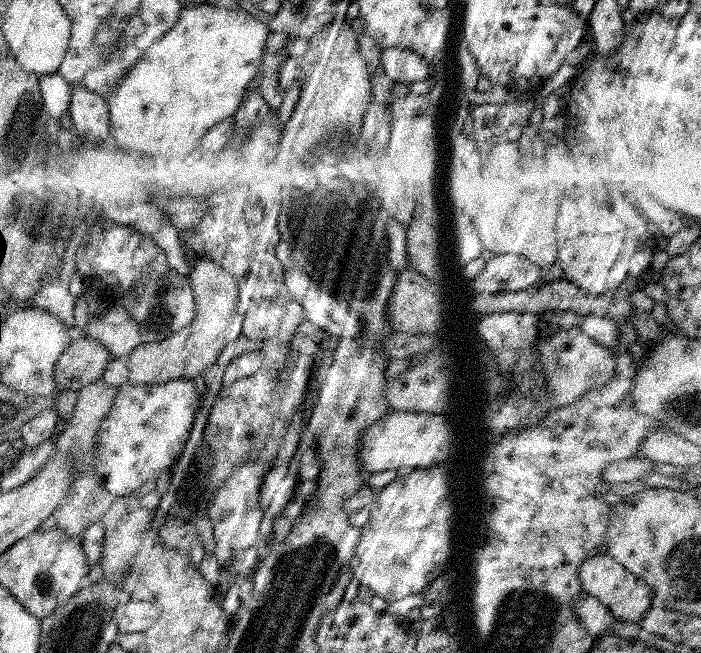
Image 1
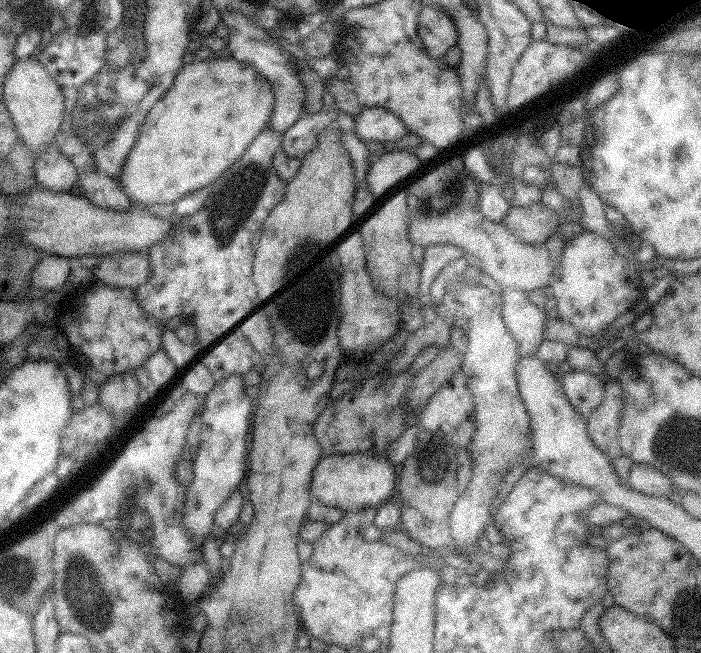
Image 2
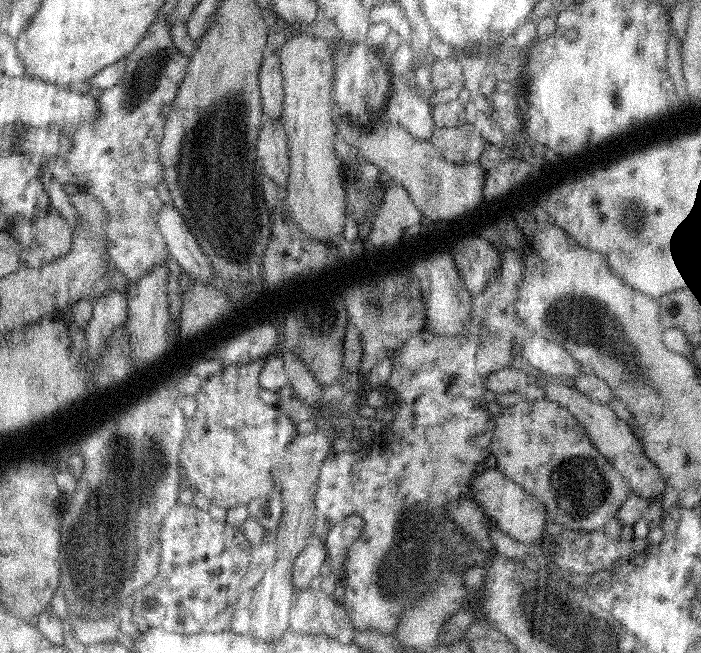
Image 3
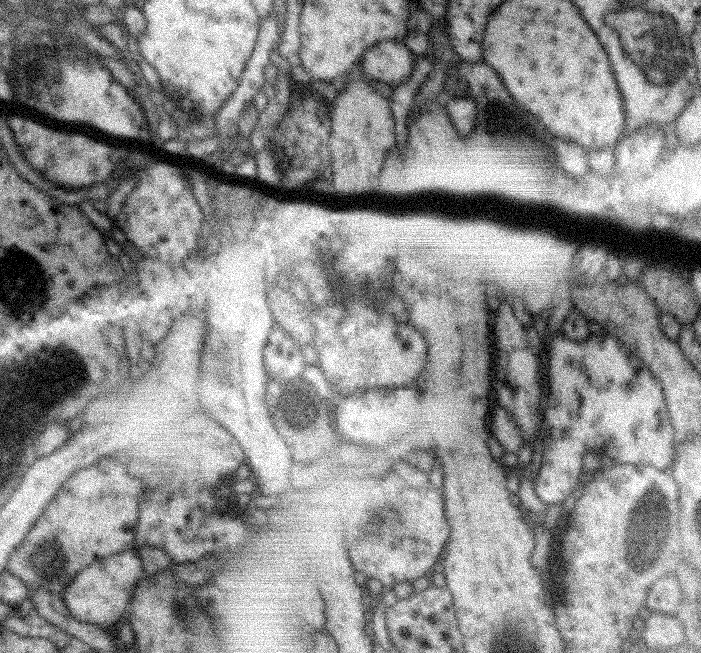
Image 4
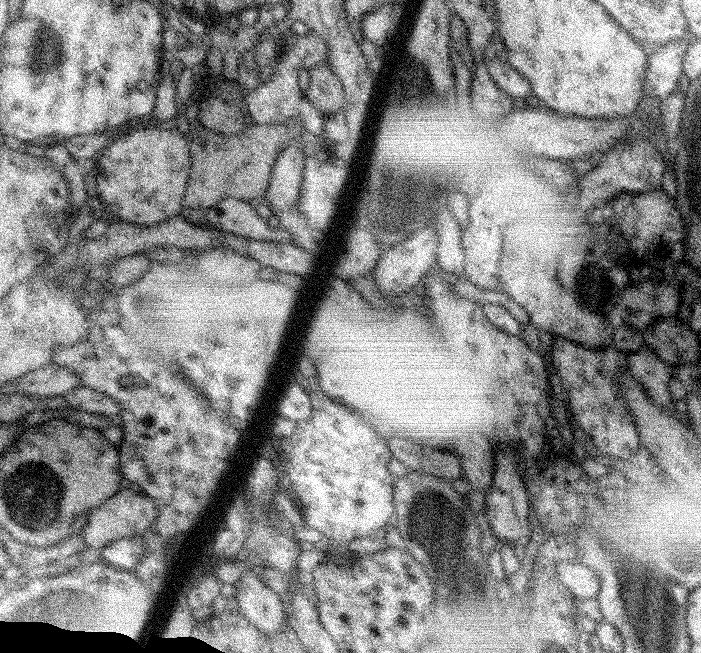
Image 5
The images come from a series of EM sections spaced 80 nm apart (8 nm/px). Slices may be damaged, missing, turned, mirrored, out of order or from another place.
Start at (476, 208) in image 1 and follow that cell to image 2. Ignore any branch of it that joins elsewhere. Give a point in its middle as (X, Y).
(514, 264)

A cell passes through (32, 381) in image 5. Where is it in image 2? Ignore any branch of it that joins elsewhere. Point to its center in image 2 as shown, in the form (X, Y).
(645, 480)

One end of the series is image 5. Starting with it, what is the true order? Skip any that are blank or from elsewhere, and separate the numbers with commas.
5, 1, 3, 2, 4

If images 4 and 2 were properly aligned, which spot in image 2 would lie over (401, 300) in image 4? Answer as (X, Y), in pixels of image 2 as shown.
(334, 377)

